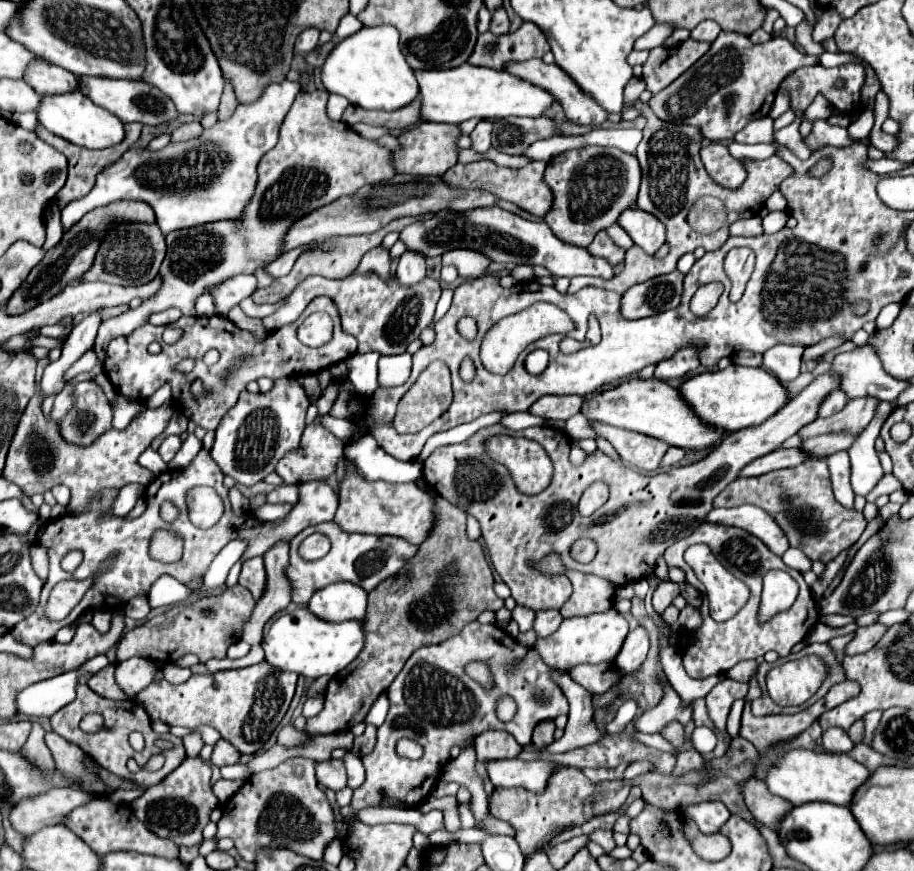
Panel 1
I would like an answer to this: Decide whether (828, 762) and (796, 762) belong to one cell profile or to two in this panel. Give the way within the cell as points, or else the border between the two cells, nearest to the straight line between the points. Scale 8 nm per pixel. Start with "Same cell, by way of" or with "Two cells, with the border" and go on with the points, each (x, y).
Same cell, by way of (812, 765)

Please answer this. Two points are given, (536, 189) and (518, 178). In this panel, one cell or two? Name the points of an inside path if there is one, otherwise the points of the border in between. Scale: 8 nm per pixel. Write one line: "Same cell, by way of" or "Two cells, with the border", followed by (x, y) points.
Same cell, by way of (526, 186)

